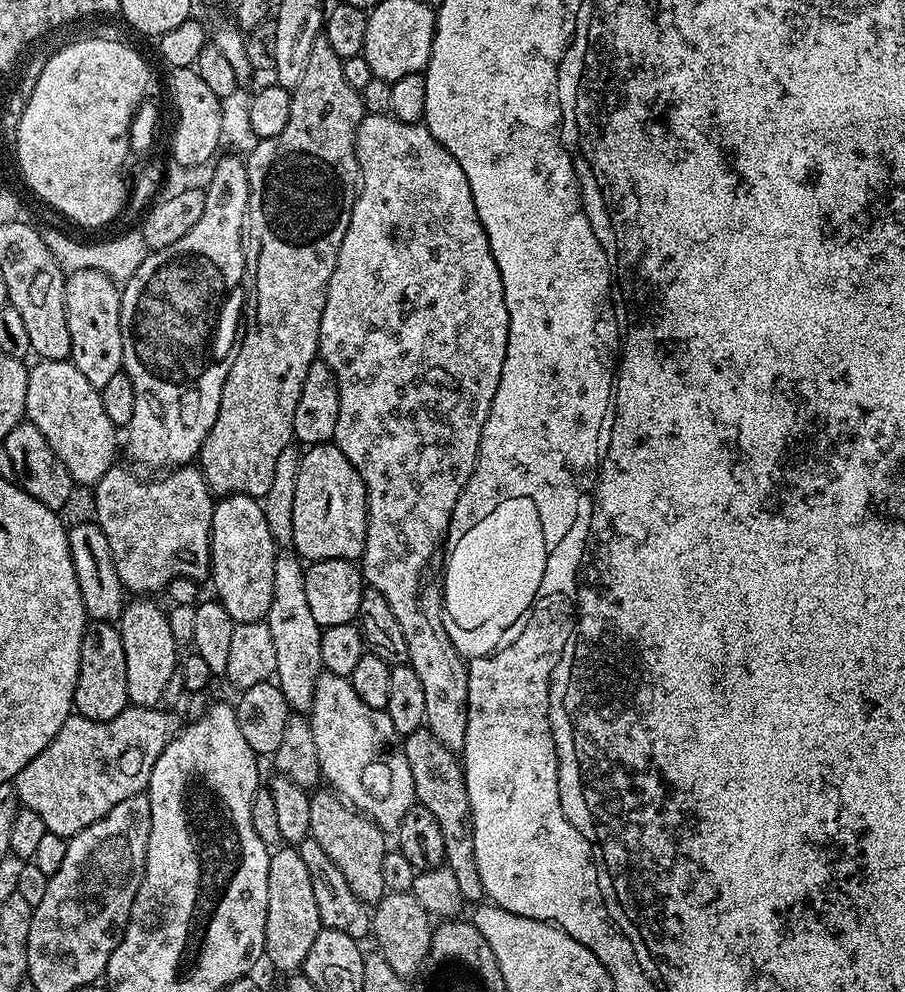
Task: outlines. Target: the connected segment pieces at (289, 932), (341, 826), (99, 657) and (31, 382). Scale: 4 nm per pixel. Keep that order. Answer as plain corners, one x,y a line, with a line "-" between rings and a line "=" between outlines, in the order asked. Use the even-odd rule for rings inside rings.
280,846
269,855
266,886
268,905
264,956
278,971
292,974
303,969
306,954
310,954
310,946
314,946
314,938
318,938
322,927
318,918
318,906
314,902
310,874
306,871
299,850
292,846
=
316,790
311,793
310,830
311,839
326,850
330,862
342,870
342,878
346,878
350,890
358,894
358,898
369,906
375,906
386,895
382,882
382,858
386,851
386,834
373,820
362,812
349,806
341,797
331,790
=
93,620
82,634
80,647
80,665
78,666
78,682
72,699
75,711
94,722
106,722
118,718
124,708
129,707
128,691
126,690
126,650
122,650
122,638
119,627
106,620
=
37,359
28,369
28,385
26,386
26,420
27,423
38,426
46,442
50,442
50,450
62,458
62,466
70,470
73,485
88,484
95,486
97,482
117,463
116,432
117,425
110,422
106,409
102,407
100,389
90,386
86,377
80,373
78,366
67,360

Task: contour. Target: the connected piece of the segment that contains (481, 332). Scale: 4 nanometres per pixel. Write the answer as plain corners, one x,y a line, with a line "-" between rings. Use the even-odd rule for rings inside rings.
365,114
356,131
356,157
360,167
358,195
350,214
350,226
346,226
342,246
336,255
334,274
328,283
328,297
322,310
318,356
326,362
326,366
330,366
330,370
334,370
338,378
340,409
334,443
342,450
342,454
346,454
346,458
350,458
354,470
358,470
368,491
366,546
358,561
364,583
367,587
376,588
378,594
382,594
382,598
390,602
390,610
394,610
394,618
398,618
398,626
402,626
402,638
406,638
408,647
408,664
414,674
418,674
422,690
426,693
425,725
434,734
434,738
442,742
442,746
460,754
464,751
468,721
468,665
454,646
444,625
444,589
440,581
445,557
442,545
448,534
454,506
466,482
470,482
474,474
480,453
482,426
490,414
490,406
494,402
494,394
498,394
498,382
502,378
502,362
506,358
508,341
508,311
502,274
498,274
498,262
494,262
486,230
478,218
478,210
474,210
474,194
470,194
470,182
466,182
466,173
462,171
462,166
458,166
454,154
450,154
450,150
446,150
446,146
442,146
442,142
438,142
423,123
404,125
391,114

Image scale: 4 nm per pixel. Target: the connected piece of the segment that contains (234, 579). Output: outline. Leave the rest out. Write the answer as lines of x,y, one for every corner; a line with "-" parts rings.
226,496
217,499
215,506
210,534
210,584
216,587
215,599
237,624
261,622
267,617
274,598
274,562
278,555
276,539
270,534
270,526
266,526
263,503
255,496

